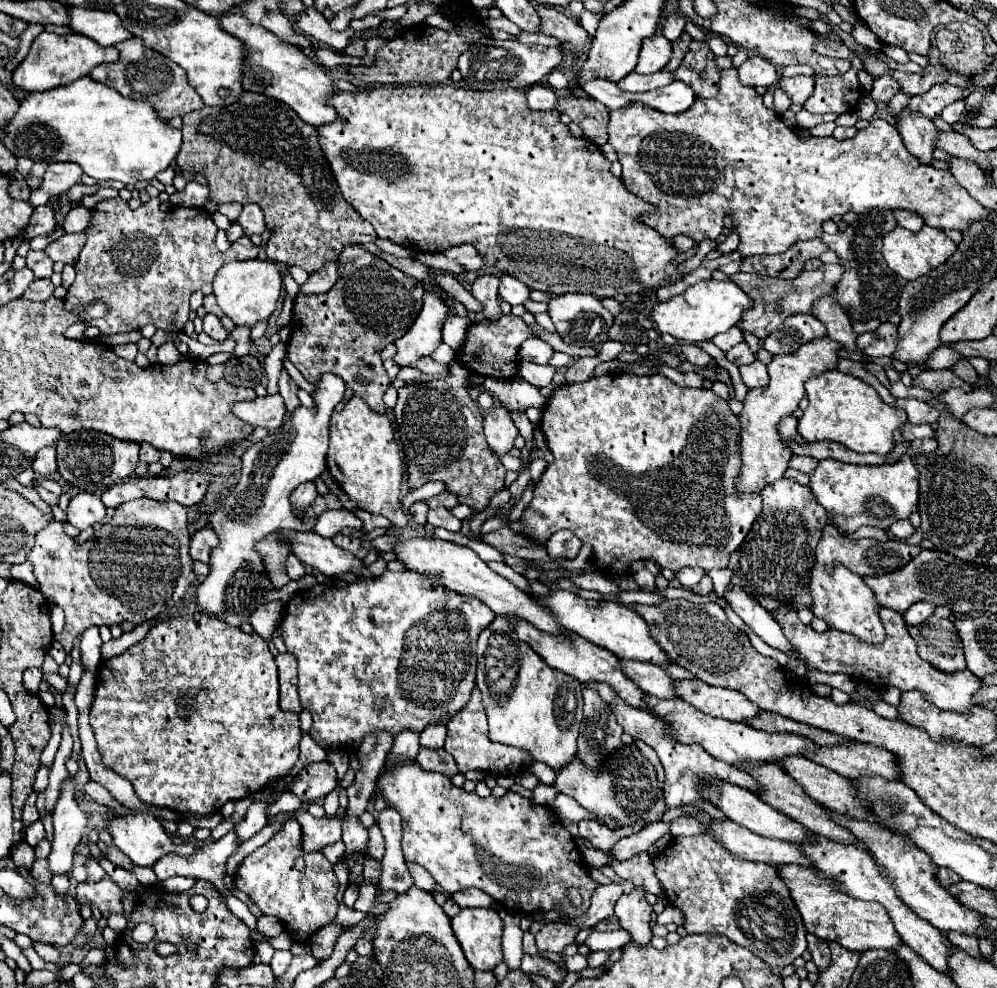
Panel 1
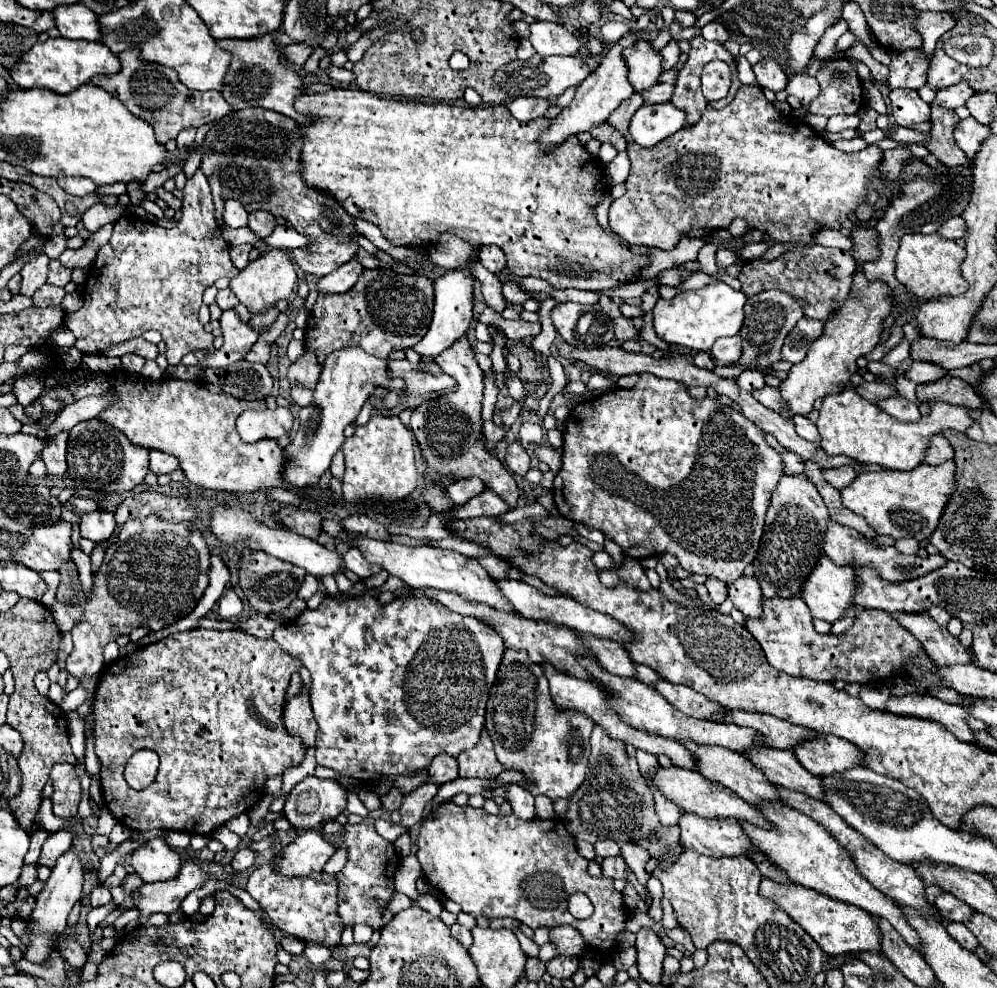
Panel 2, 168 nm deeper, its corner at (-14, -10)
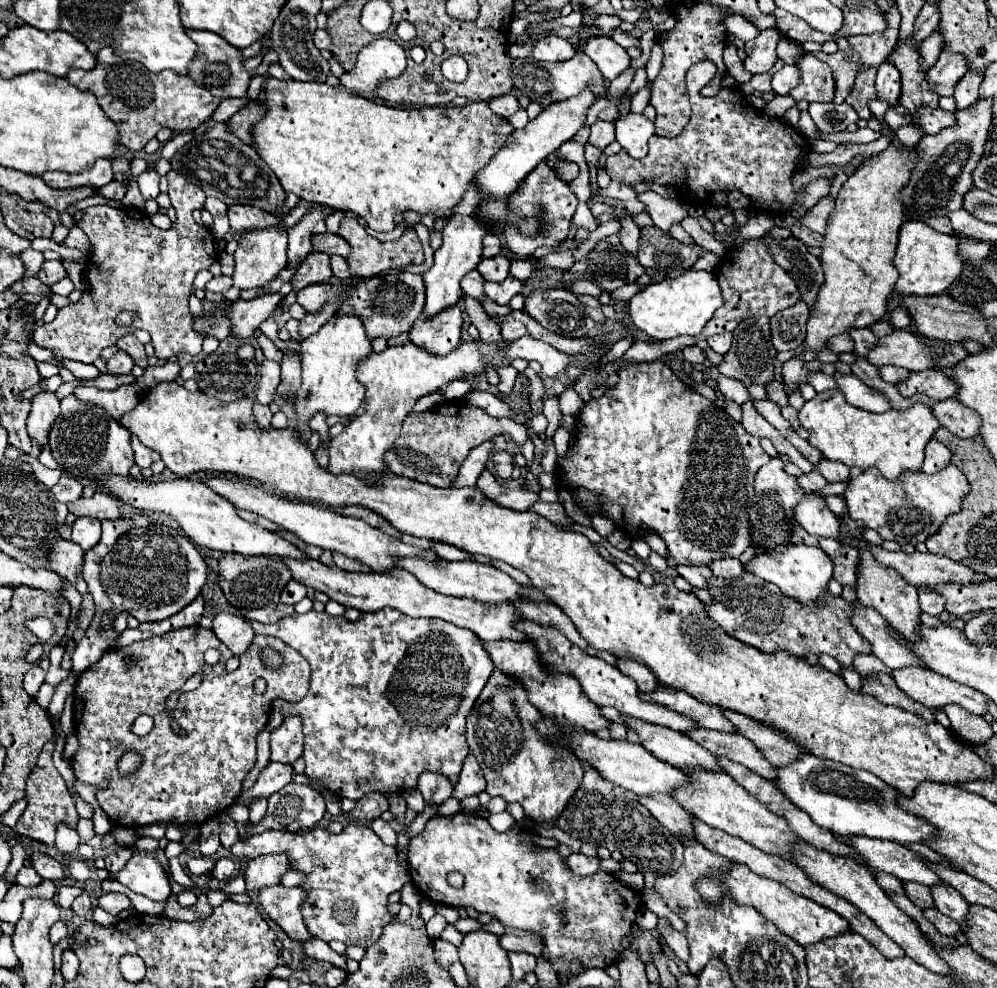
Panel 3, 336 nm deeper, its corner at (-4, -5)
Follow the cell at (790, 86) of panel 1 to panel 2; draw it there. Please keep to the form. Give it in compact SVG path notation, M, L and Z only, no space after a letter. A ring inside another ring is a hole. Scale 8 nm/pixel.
M802 71L800 75L790 79L790 83L786 87L786 93L800 99L802 105L808 105L812 99L818 97L820 87L818 87L818 81L814 77L810 77L806 71Z

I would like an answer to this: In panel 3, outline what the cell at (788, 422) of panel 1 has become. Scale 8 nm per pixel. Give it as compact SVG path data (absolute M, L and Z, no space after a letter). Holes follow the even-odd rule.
M784 406L782 408L782 416L792 424L792 428L802 436L802 438L808 438L808 432L800 426L800 422L798 422L798 410L794 410L792 406Z

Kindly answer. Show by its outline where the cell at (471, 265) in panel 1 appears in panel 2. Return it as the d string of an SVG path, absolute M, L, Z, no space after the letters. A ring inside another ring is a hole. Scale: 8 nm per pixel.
M496 245L480 247L478 257L480 257L480 263L482 263L488 271L492 271L492 273L498 273L498 271L502 271L502 269L506 267L506 255L504 255L504 253L500 251L500 247L496 247Z

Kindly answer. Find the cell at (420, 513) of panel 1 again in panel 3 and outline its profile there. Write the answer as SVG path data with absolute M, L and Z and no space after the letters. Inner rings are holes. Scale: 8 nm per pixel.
M444 400L442 404L420 412L410 414L402 424L402 434L394 442L394 450L386 454L386 462L390 462L390 472L396 476L412 478L436 488L448 488L456 478L460 464L468 456L472 448L490 440L496 434L510 434L514 442L522 448L528 440L526 430L514 432L514 428L526 428L510 418L492 418L484 410L468 406L460 400Z

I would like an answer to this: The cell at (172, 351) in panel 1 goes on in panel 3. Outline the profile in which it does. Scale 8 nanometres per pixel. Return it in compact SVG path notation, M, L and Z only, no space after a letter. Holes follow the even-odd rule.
M172 170L168 174L168 196L172 200L172 206L176 210L176 222L168 230L158 230L140 210L134 208L112 208L112 206L92 206L84 210L84 218L78 222L78 226L86 232L92 244L92 252L86 260L86 280L88 288L84 290L82 298L78 302L68 304L66 308L60 308L56 318L50 324L38 326L34 330L34 342L38 346L44 346L52 350L60 358L70 358L78 362L92 364L100 358L102 348L116 344L118 338L130 334L134 328L142 328L152 336L152 344L156 350L156 358L168 360L170 356L176 356L180 352L188 352L192 356L198 356L202 350L204 336L194 330L194 318L188 310L188 298L192 292L192 280L194 276L210 268L216 262L216 246L214 236L208 228L194 222L192 212L196 208L204 208L206 194L188 182L180 172ZM120 312L134 312L136 320L130 326L118 326L116 316Z

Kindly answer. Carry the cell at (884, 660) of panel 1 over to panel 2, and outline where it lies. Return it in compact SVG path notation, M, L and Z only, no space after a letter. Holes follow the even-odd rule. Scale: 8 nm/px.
M762 597L762 617L746 619L744 625L754 639L758 639L760 647L766 653L768 663L784 671L792 677L806 677L814 681L846 681L846 683L880 683L880 675L896 675L902 673L902 667L908 659L916 659L916 663L926 671L926 677L920 685L934 689L940 687L940 679L932 675L932 661L920 647L920 643L900 627L890 613L878 609L860 609L854 625L840 633L816 633L812 625L812 615L800 597L792 599L768 599Z

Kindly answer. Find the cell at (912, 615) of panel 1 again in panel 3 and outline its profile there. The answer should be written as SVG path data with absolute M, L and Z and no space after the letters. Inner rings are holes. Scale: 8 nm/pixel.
M920 586L918 594L920 594L920 608L922 608L922 612L926 612L930 616L942 614L942 610L944 610L944 598L940 594L928 590L926 586Z

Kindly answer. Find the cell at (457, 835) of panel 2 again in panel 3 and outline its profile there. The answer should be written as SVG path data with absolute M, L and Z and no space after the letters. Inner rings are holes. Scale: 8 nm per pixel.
M456 812L452 816L432 816L426 824L426 828L412 836L408 846L408 864L410 864L410 876L418 890L430 898L436 904L446 904L454 908L468 908L472 906L478 912L488 912L496 916L504 926L528 930L534 934L540 934L544 940L542 956L550 958L554 962L556 972L572 970L582 972L590 966L606 968L614 964L622 952L622 938L632 936L630 948L638 950L642 962L652 960L654 952L660 950L662 936L658 928L654 930L640 930L634 924L636 910L640 908L640 896L618 884L616 878L604 870L598 870L592 876L578 876L570 872L566 866L564 856L556 848L542 848L532 840L522 840L522 830L506 830L496 832L486 818L468 814L468 812ZM460 872L464 876L464 886L454 888L448 884L448 874Z

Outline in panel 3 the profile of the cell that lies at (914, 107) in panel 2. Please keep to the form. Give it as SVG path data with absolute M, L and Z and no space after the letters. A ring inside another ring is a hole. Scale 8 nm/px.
M884 62L882 66L878 66L876 92L878 92L878 98L884 100L890 108L900 106L900 94L902 94L900 72L894 66L890 66L890 62Z

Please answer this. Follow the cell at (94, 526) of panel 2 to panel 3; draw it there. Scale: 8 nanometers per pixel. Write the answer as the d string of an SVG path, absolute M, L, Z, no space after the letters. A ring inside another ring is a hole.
M90 516L76 518L72 526L72 540L82 546L82 550L88 550L98 544L100 540L100 520L94 520Z

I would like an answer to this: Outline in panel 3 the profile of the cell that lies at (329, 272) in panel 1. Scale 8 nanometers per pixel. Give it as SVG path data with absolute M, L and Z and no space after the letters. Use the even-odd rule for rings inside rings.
M330 256L330 264L332 264L332 272L338 280L348 280L350 278L350 270L348 270L348 262L344 258L338 256Z

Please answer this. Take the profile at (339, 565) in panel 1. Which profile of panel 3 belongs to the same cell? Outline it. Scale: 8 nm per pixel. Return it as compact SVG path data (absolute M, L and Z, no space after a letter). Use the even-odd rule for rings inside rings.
M102 478L100 480L112 494L118 498L130 502L136 510L144 512L166 512L172 516L182 530L188 534L188 538L198 544L206 546L210 550L220 552L238 552L244 556L250 554L262 554L262 556L278 556L278 558L294 558L294 560L308 560L308 556L296 548L292 542L284 540L282 536L260 528L258 524L250 524L238 514L238 508L216 494L212 488L208 488L204 482L178 478L178 480L162 480L162 482L140 482L128 478Z

